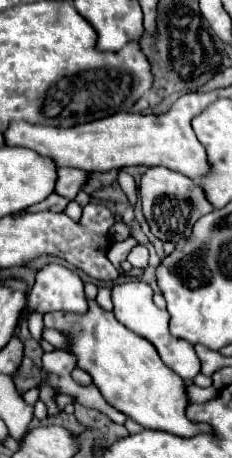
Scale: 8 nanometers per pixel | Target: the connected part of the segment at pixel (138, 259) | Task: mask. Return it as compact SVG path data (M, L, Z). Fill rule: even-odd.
M136 245L129 253L127 261L133 267L145 269L148 266L149 261L148 249L144 245Z

